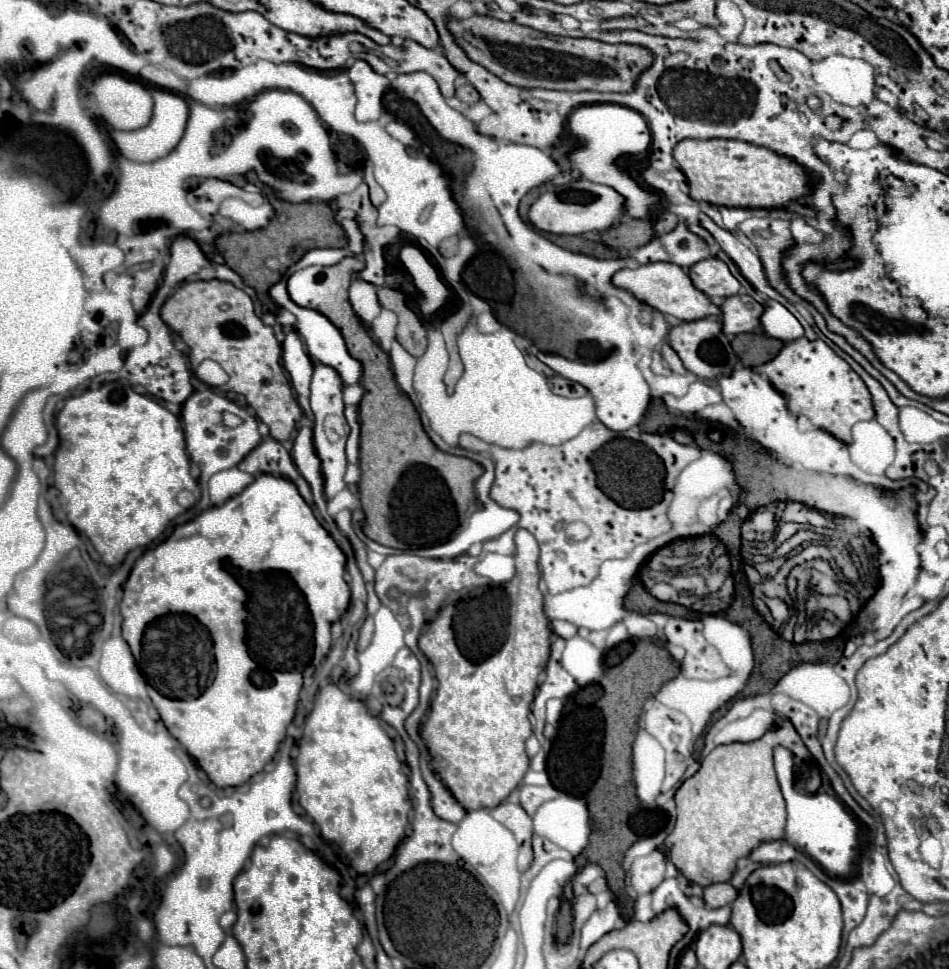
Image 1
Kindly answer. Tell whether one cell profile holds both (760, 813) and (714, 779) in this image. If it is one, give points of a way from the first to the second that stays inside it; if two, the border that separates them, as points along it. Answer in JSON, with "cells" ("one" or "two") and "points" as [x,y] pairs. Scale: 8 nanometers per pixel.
{"cells":"one","points":[[756,803]]}

